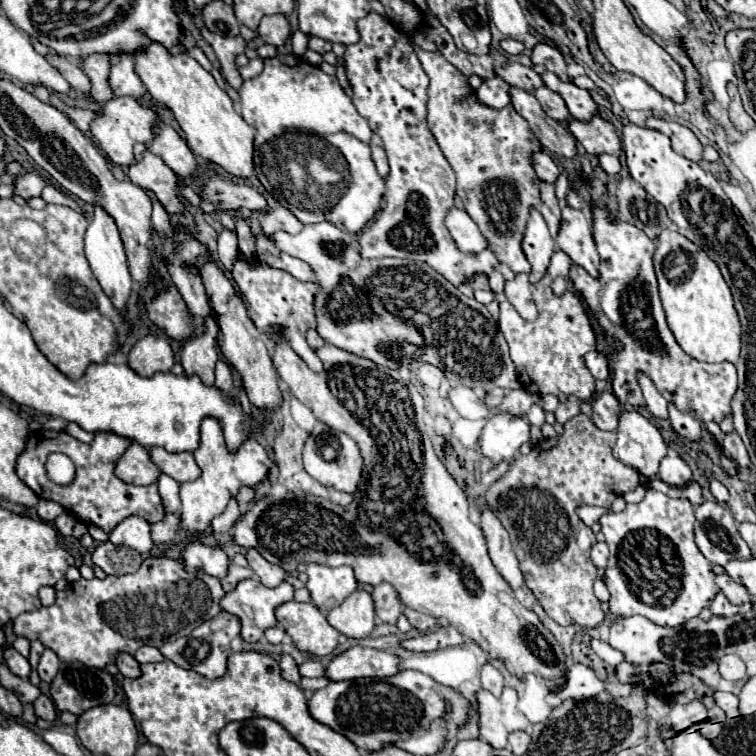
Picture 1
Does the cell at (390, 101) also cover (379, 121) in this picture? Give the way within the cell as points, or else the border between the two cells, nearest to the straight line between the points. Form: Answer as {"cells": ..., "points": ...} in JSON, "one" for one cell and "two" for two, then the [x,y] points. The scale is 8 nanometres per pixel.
{"cells":"one","points":[[377,114]]}

